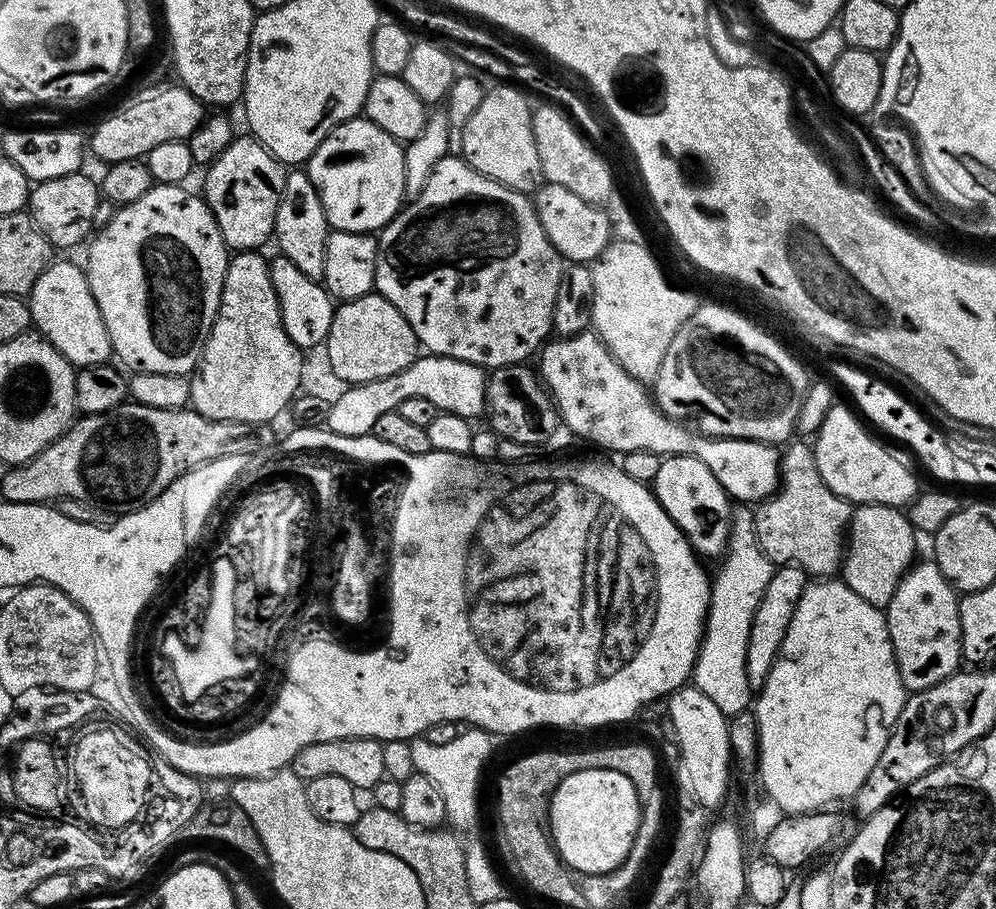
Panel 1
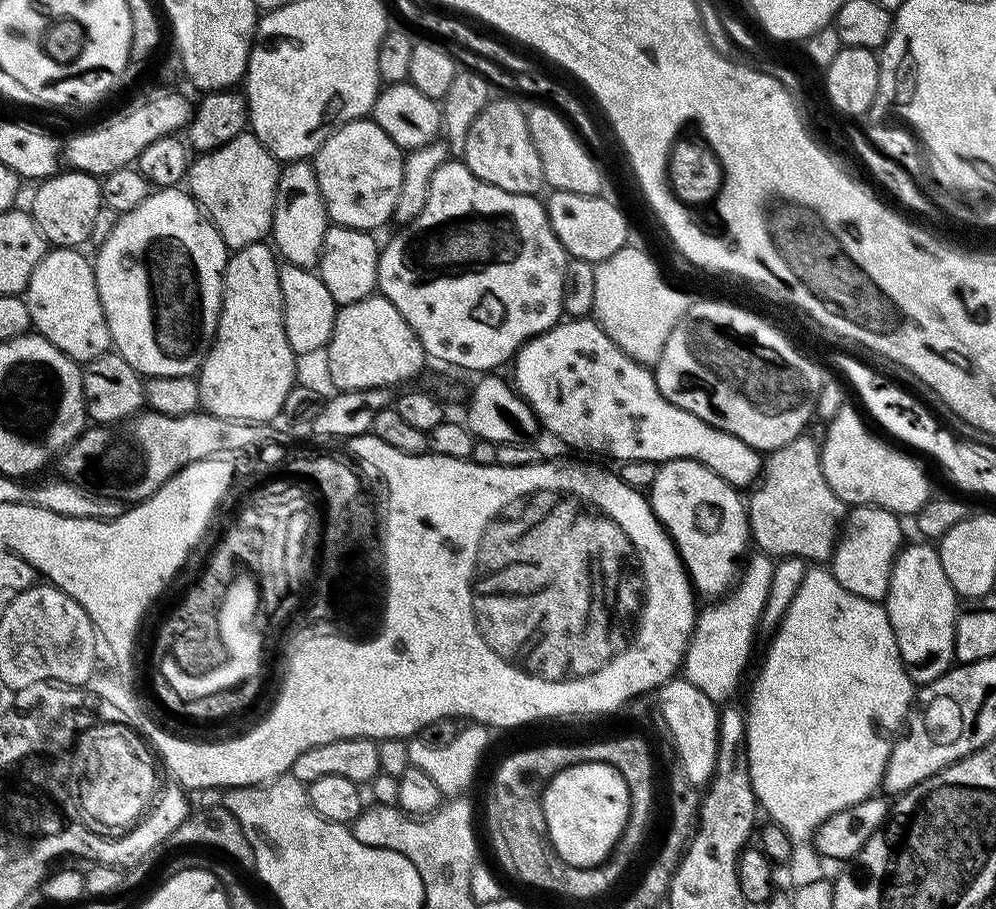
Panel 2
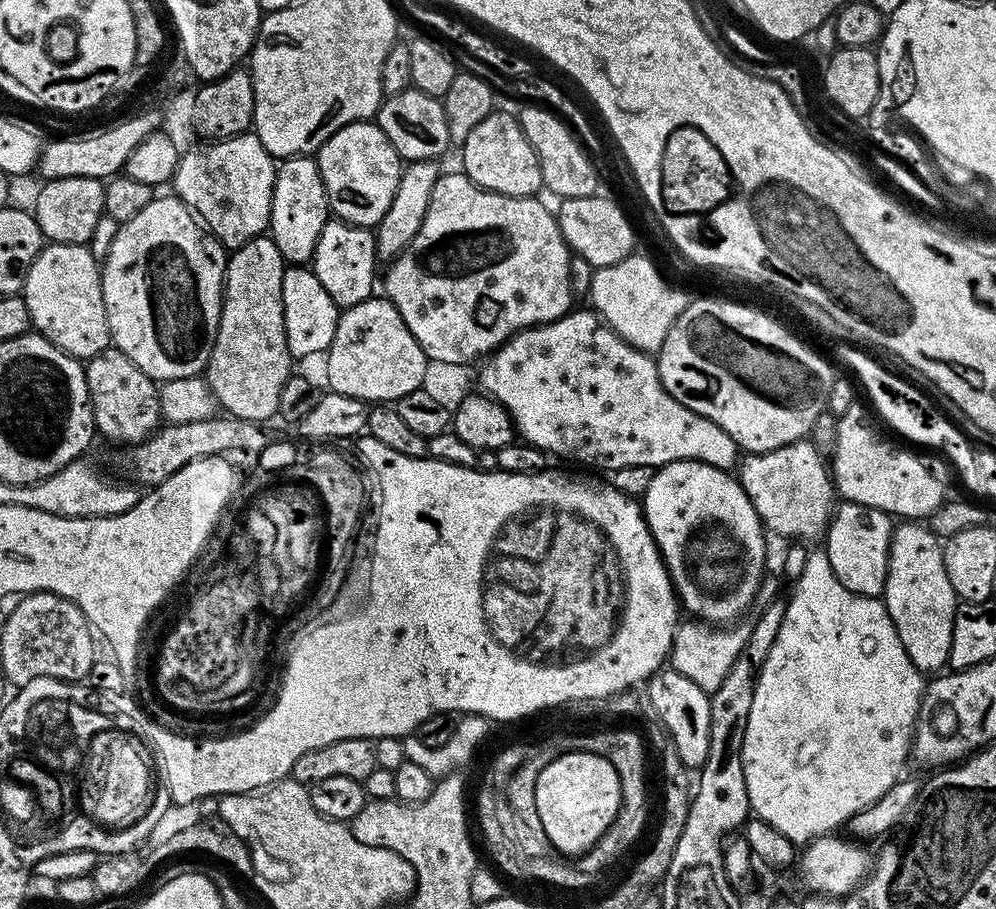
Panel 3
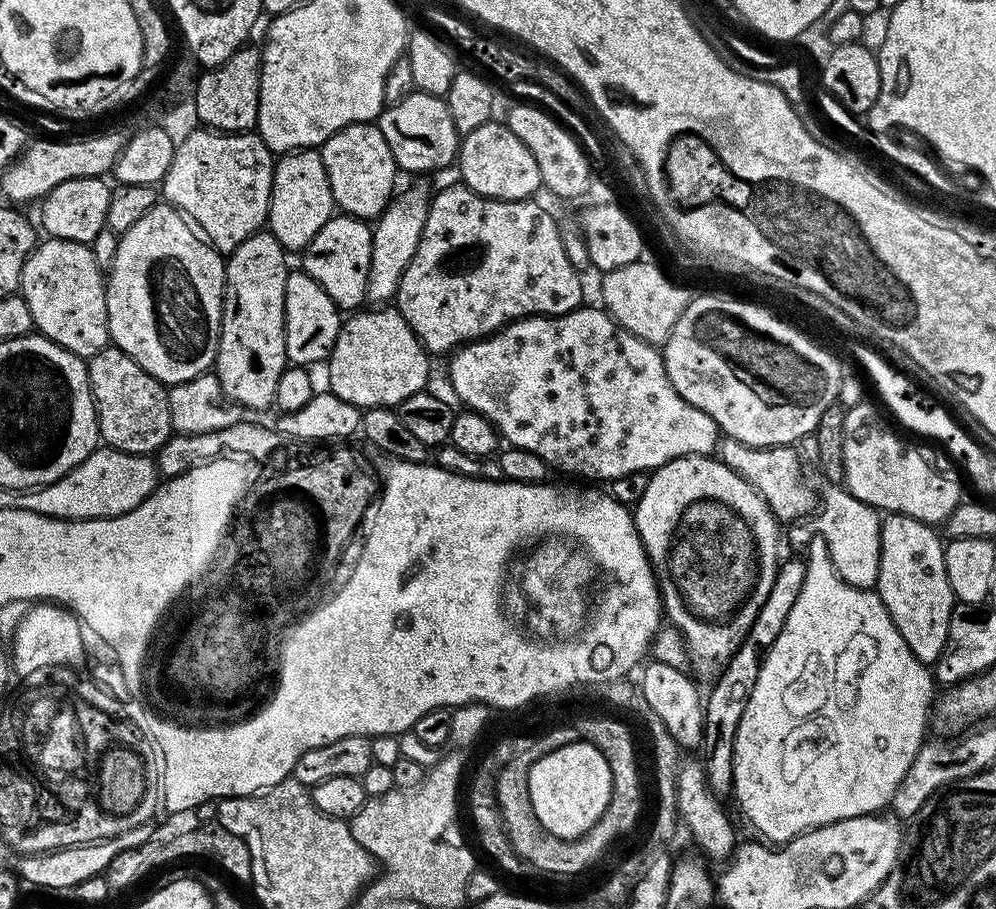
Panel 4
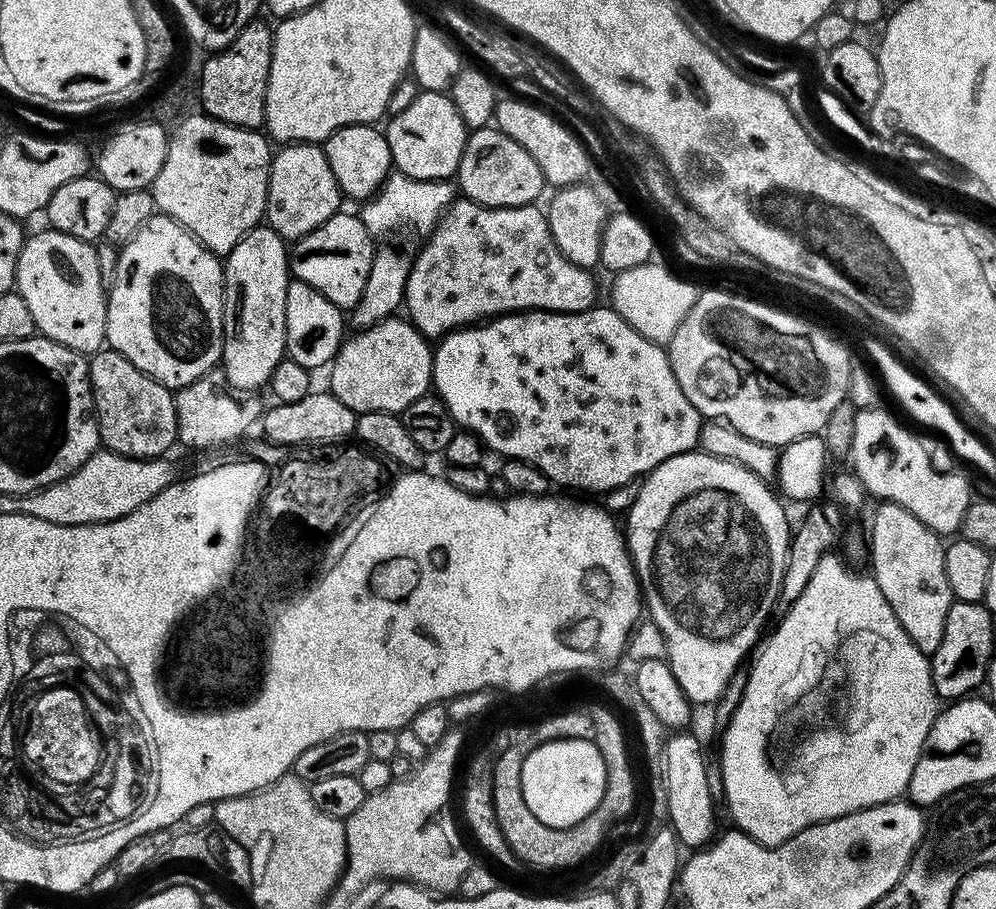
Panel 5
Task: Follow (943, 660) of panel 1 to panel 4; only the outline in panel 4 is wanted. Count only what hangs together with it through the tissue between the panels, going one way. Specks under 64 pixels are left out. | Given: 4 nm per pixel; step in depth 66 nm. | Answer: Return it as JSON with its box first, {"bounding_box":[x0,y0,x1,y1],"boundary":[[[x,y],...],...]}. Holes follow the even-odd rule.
{"bounding_box":[875,514,958,666],"boundary":[[[895,514],[885,515],[880,525],[880,569],[875,587],[894,626],[898,626],[898,634],[902,634],[906,646],[910,646],[914,658],[929,666],[935,665],[936,659],[942,654],[942,646],[946,646],[950,614],[958,603],[956,595],[950,590],[950,578],[946,578],[945,541],[940,540],[939,535],[941,533],[933,525],[924,524],[921,520]]]}

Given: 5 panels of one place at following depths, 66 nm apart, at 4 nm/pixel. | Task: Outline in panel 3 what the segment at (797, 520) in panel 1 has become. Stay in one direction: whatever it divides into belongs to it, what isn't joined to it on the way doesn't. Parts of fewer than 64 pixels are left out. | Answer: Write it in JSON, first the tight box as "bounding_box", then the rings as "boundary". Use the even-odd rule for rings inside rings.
{"bounding_box":[738,438,838,542],"boundary":[[[808,438],[795,440],[769,452],[748,454],[738,464],[740,485],[746,490],[758,518],[771,535],[773,532],[774,535],[781,536],[784,542],[811,542],[810,540],[816,540],[819,536],[821,539],[832,523],[832,513],[838,504],[838,493],[832,483],[829,465],[810,441]]]}

